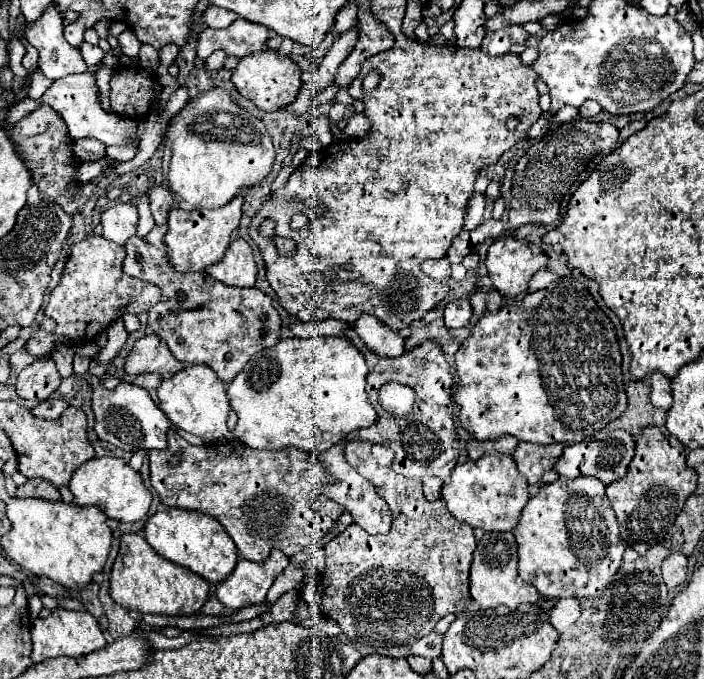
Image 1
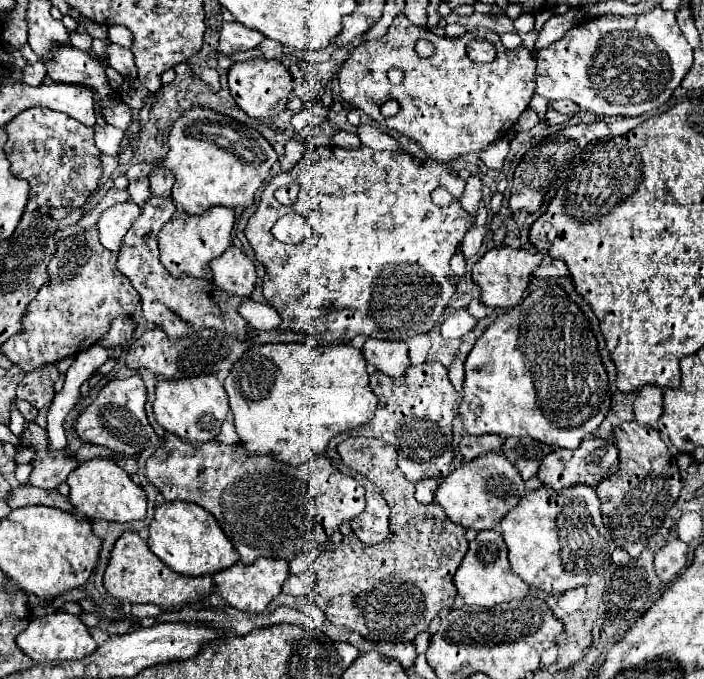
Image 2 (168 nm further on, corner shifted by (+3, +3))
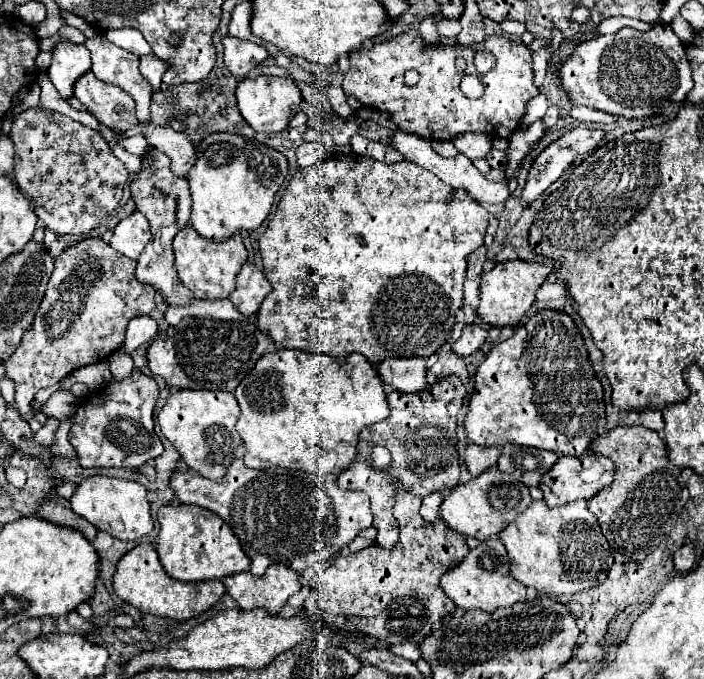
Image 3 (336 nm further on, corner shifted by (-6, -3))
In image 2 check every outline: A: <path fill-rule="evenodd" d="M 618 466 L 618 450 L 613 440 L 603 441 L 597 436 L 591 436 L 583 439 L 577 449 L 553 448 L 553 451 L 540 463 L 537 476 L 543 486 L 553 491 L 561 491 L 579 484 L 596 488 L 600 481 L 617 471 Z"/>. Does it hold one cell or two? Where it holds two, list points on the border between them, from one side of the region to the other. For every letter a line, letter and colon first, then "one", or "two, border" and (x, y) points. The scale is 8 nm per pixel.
A: one

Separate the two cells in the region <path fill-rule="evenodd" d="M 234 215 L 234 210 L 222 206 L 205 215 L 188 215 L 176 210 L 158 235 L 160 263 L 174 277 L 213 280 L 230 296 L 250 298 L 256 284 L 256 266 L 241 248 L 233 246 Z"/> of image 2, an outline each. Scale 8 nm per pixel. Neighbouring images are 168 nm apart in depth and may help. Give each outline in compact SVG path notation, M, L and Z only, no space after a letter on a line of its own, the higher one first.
M216 207L205 215L188 215L180 210L176 210L168 223L162 226L158 235L159 261L164 265L170 275L180 278L190 276L195 279L213 280L213 272L210 267L211 261L219 257L230 246L233 246L233 227L235 226L234 210L226 207Z
M230 246L210 263L213 283L230 296L250 298L257 277L254 264L241 248Z

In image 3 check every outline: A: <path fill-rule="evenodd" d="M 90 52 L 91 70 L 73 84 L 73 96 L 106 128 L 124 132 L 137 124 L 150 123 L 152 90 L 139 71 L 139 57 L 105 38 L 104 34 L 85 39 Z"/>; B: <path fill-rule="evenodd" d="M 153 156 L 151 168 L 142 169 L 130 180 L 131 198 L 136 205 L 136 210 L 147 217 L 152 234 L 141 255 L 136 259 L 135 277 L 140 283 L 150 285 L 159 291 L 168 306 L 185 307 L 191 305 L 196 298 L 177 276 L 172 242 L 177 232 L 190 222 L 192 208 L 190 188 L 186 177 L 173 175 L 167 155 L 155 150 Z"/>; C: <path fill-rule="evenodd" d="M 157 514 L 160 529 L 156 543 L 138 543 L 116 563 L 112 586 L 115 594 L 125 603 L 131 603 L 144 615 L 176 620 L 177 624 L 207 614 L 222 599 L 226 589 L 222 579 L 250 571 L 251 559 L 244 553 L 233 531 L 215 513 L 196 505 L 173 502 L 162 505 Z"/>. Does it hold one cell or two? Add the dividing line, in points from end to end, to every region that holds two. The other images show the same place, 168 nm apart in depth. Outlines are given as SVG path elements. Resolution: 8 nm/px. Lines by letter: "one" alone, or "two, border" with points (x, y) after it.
A: two, border (89, 70), (106, 83), (122, 88), (132, 98), (138, 123)
B: one
C: two, border (155, 544), (158, 560), (170, 576), (181, 581), (199, 581), (213, 578), (221, 580)

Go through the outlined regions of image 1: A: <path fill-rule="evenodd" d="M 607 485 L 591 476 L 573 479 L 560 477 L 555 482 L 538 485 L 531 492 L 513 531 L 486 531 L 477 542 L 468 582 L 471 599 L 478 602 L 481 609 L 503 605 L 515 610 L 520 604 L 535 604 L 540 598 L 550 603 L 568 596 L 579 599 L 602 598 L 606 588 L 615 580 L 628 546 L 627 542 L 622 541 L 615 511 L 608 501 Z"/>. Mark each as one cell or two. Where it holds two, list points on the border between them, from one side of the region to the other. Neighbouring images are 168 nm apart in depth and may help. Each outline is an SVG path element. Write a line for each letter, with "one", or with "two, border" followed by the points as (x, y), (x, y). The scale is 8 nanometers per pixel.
A: two, border (511, 531), (514, 533), (517, 545), (518, 573), (537, 590), (541, 597)

